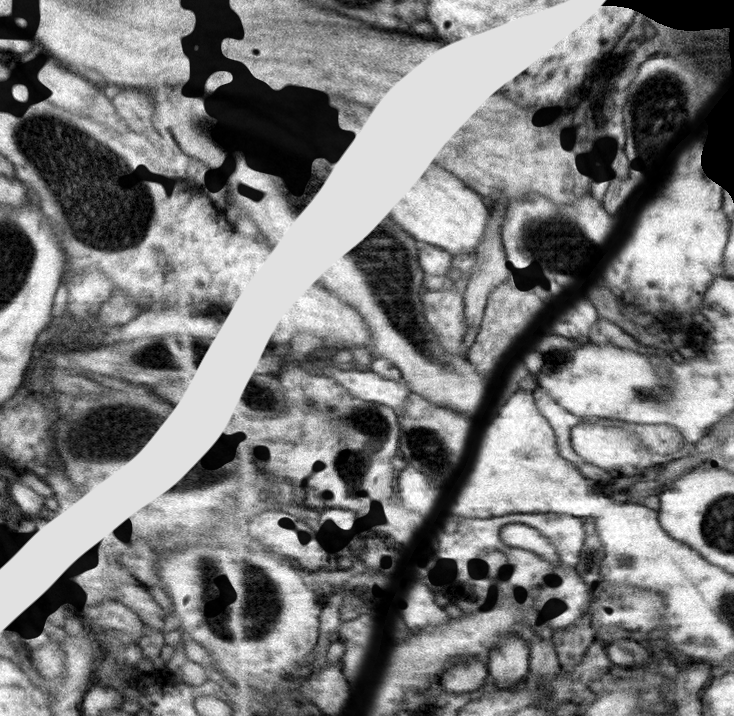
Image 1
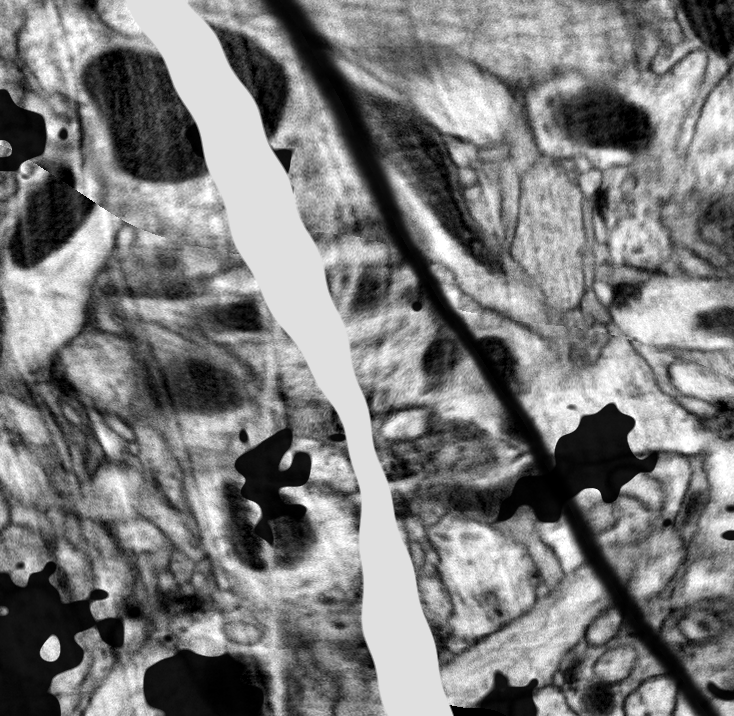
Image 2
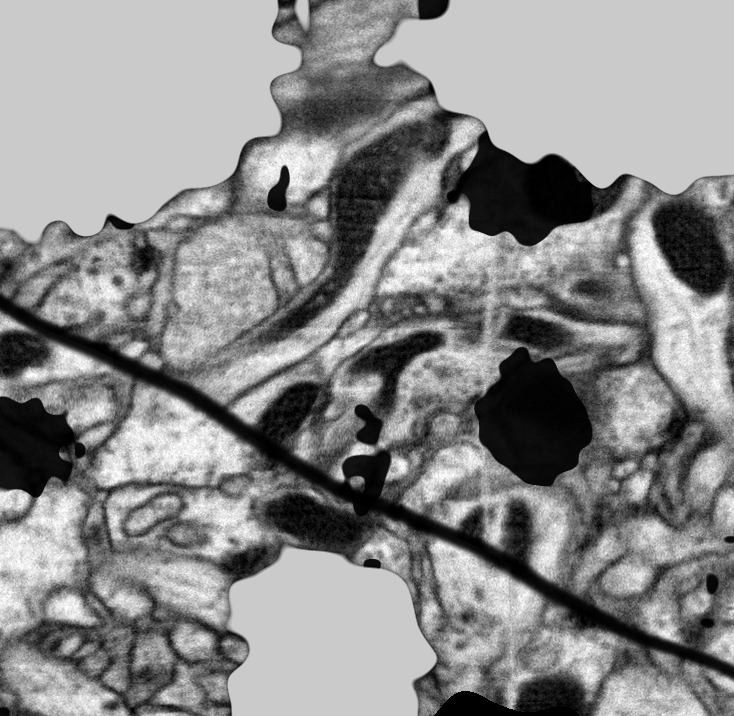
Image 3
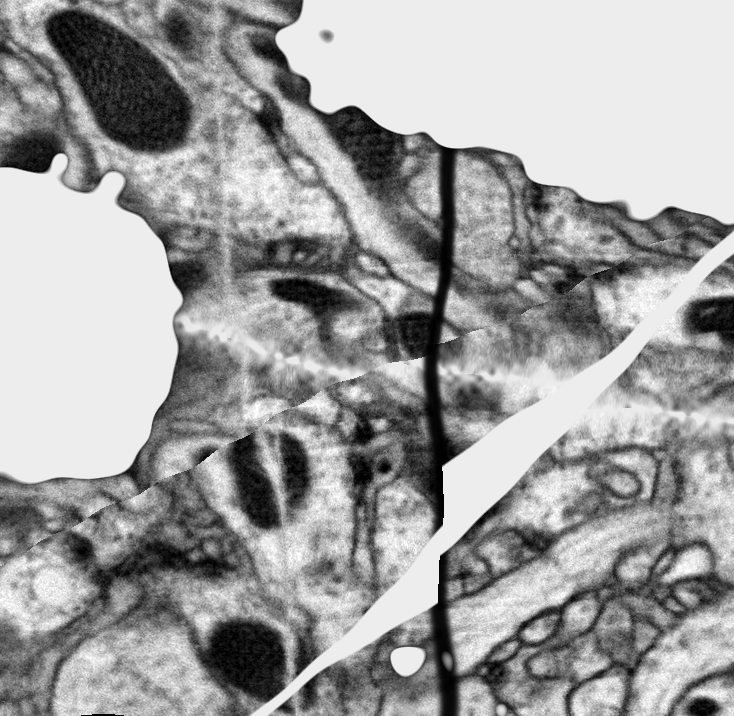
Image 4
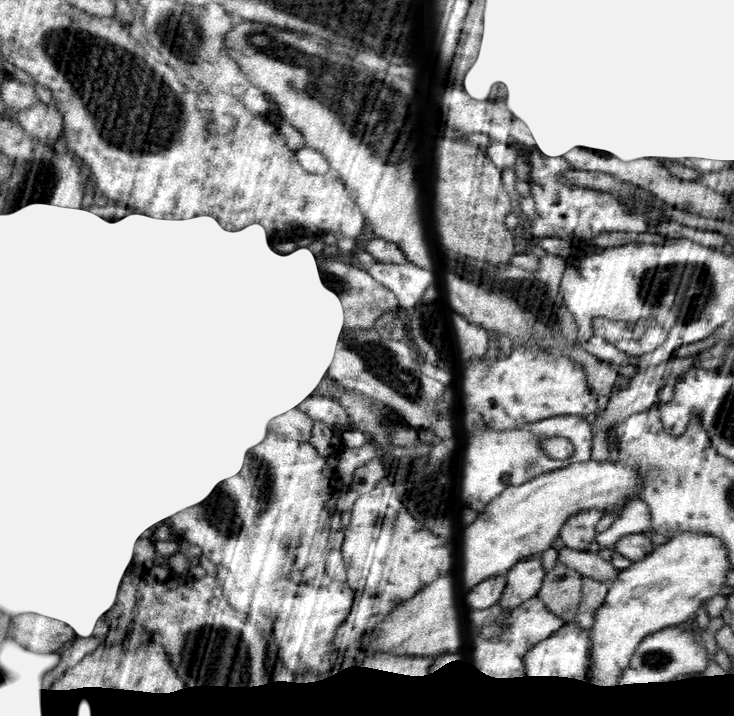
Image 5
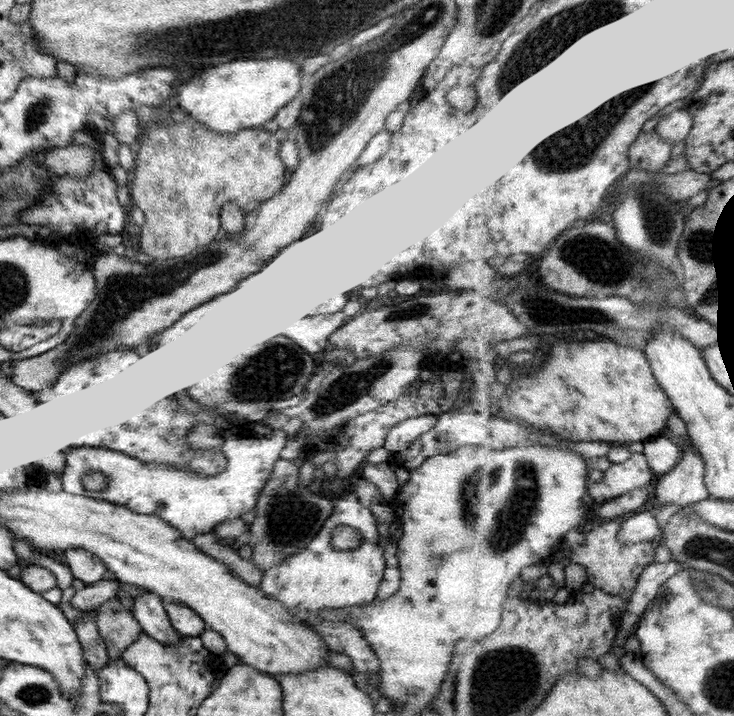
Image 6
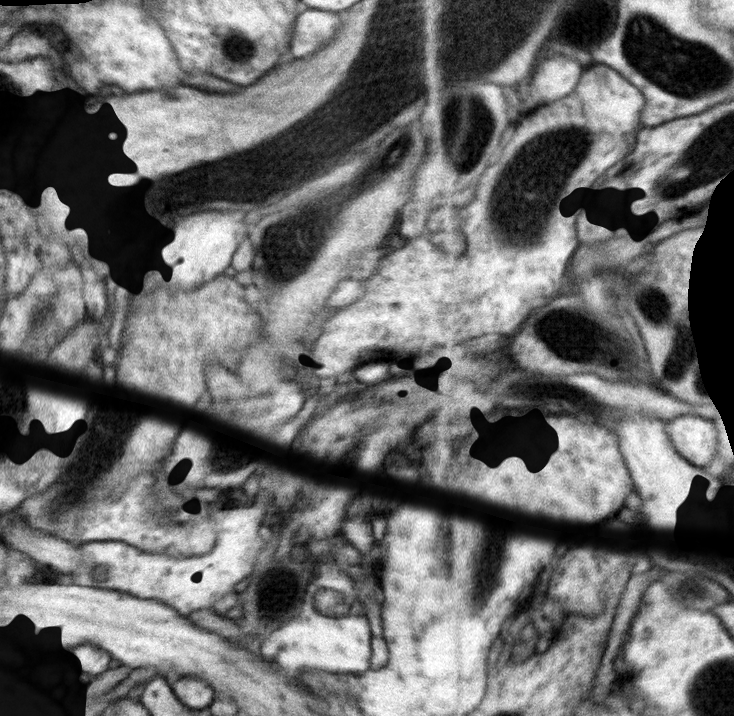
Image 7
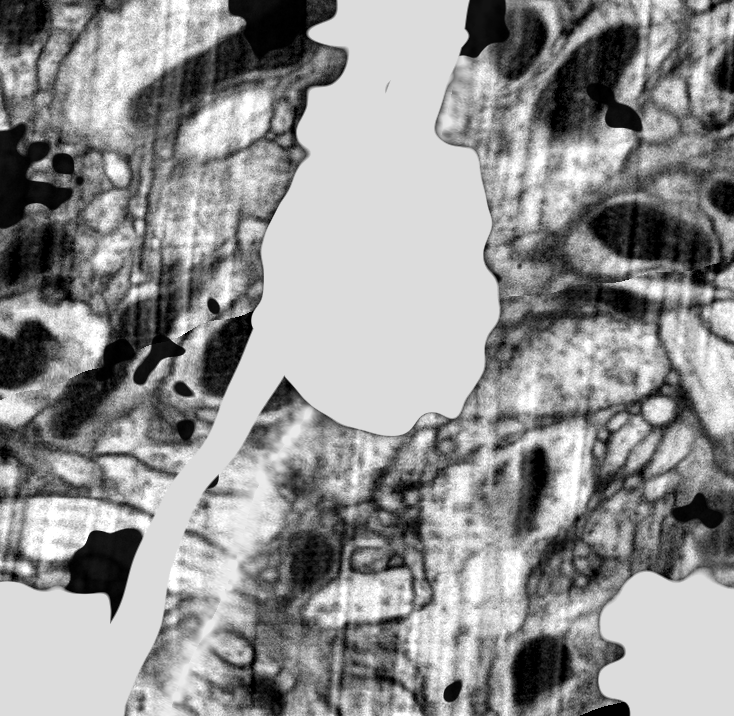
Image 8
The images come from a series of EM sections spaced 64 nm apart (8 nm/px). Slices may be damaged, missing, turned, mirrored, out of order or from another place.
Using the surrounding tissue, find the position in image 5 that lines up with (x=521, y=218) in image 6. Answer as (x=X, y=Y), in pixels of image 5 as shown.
(x=180, y=194)

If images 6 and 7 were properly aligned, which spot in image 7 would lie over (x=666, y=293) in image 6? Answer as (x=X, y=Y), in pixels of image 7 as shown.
(x=632, y=367)

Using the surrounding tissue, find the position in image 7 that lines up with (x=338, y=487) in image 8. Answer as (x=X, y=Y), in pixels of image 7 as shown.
(x=312, y=520)

